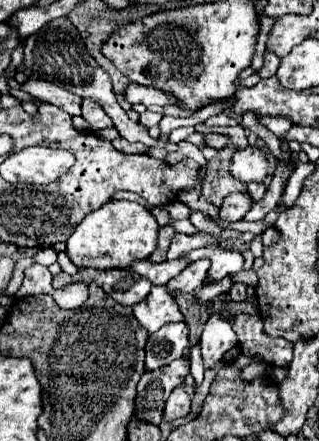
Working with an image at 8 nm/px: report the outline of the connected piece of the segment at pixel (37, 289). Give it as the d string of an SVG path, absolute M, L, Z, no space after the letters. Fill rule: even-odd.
M32 265L26 269L26 277L22 287L16 291L16 297L30 297L30 295L44 295L44 293L52 293L52 275L46 267L42 265Z

